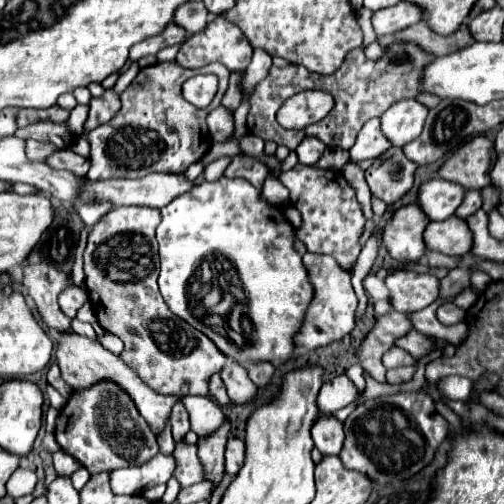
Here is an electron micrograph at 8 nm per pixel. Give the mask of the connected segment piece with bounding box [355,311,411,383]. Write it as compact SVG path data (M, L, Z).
M391 311L383 317L377 317L373 329L355 349L355 357L359 359L361 367L379 383L385 383L385 371L387 371L381 363L381 355L393 345L395 339L403 337L409 331L411 331L411 323L407 315Z

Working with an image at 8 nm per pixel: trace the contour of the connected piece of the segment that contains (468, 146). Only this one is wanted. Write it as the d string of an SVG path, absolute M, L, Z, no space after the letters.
M479 135L471 139L439 167L437 175L465 189L483 189L475 185L487 187L489 169L491 169L491 147L493 147L493 141L489 137Z

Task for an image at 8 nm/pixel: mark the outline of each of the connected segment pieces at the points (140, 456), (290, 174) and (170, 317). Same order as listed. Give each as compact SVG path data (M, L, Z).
M99 381L85 389L75 389L61 409L55 427L61 449L75 457L91 475L119 467L143 465L159 451L155 433L137 411L131 395L115 381Z
M297 164L294 168L279 174L279 179L291 191L289 203L301 213L301 227L297 229L297 239L305 243L309 253L331 255L339 263L339 267L351 271L361 251L359 237L363 233L365 217L361 213L351 185L342 174L340 184L335 178L334 171Z
M115 207L113 213L107 213L91 229L83 253L85 287L91 307L99 325L125 343L119 357L153 391L209 395L207 381L225 365L227 357L207 335L173 315L163 301L157 287L159 255L153 231L155 209L151 207Z

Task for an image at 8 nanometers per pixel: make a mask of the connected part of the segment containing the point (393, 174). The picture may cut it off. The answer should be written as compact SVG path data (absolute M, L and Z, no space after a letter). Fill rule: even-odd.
M391 147L365 171L365 181L371 193L389 205L413 187L415 169L417 165L403 155L401 147Z

